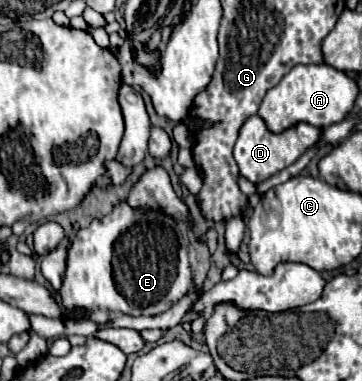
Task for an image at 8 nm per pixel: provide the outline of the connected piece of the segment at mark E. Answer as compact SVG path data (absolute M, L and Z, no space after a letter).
M120 201L110 215L94 219L86 229L80 229L68 247L66 273L62 277L60 299L66 309L74 305L86 309L108 309L124 315L156 315L164 313L182 299L194 283L188 245L182 245L182 231L172 215L166 215L160 209L150 207L130 207L126 201Z

